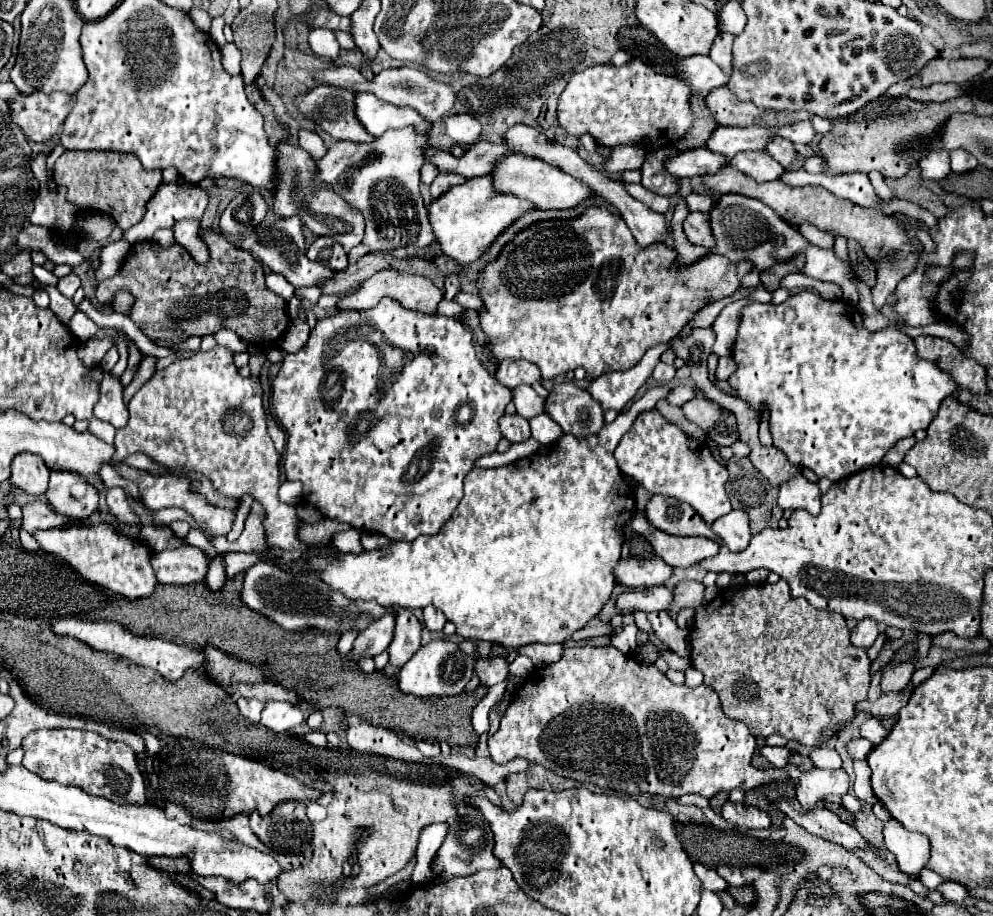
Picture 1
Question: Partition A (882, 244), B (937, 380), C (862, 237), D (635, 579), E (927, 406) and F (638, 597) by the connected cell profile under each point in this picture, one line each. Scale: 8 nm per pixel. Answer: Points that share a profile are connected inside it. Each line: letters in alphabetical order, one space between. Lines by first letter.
A C
B E
D
F

